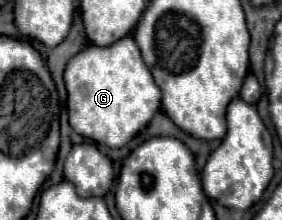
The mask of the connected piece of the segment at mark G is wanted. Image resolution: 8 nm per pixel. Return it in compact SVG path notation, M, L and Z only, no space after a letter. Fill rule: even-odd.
M123 36L111 46L87 46L65 66L69 124L81 136L109 148L125 146L141 128L149 124L161 106L161 92L145 66L139 46L131 36Z

